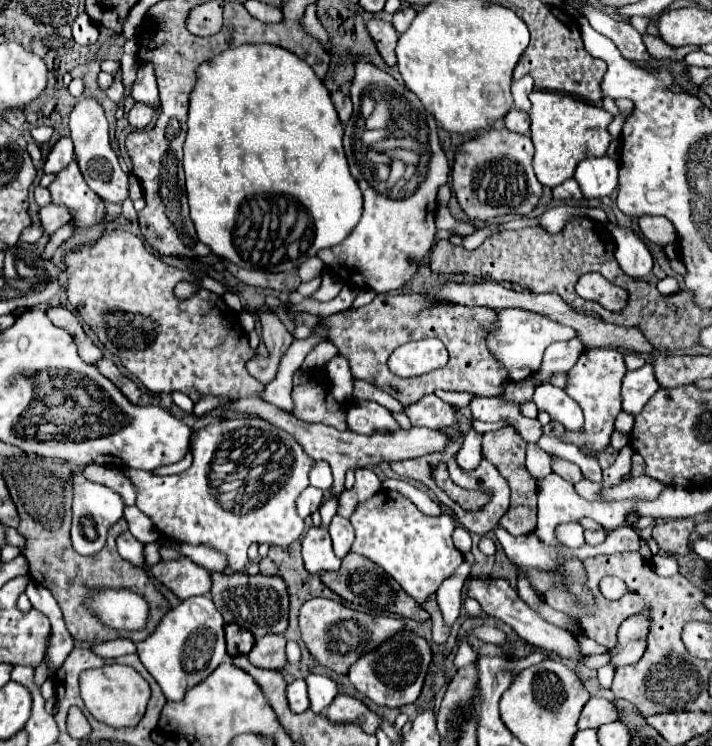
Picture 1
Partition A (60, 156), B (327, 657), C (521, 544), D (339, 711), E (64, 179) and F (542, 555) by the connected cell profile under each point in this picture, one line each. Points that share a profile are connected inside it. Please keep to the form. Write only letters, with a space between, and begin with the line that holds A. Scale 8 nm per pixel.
A
B
C F
D
E

